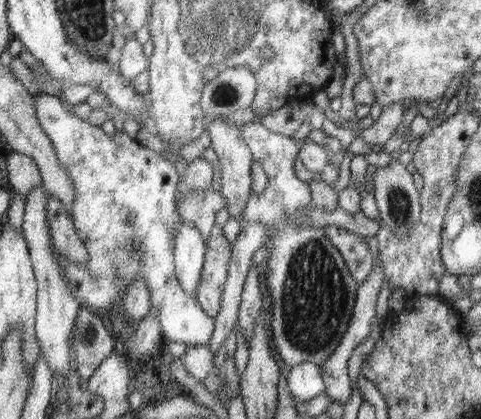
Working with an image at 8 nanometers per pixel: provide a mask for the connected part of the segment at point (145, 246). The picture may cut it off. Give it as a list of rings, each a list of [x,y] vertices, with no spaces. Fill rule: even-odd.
[[[41,90],[35,93],[36,112],[40,124],[56,147],[56,158],[65,172],[73,180],[73,188],[77,198],[71,207],[71,218],[77,234],[89,252],[87,263],[77,263],[58,255],[62,264],[63,276],[67,280],[69,292],[80,302],[81,307],[96,310],[109,309],[109,304],[123,297],[123,292],[133,280],[145,280],[151,296],[153,316],[161,324],[164,343],[170,341],[185,342],[187,345],[207,345],[213,338],[215,319],[201,308],[197,298],[181,287],[177,279],[176,263],[173,262],[174,240],[173,230],[183,223],[175,204],[175,188],[181,179],[175,164],[167,161],[158,152],[142,146],[124,131],[117,131],[112,136],[101,127],[91,125],[89,121],[79,118],[70,111],[57,96],[49,95]]]

